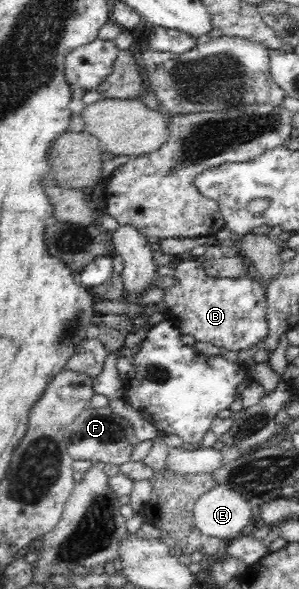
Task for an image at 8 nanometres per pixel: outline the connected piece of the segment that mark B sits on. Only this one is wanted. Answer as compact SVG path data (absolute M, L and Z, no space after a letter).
M183 258L174 268L174 284L164 290L164 302L171 317L171 323L181 335L193 336L197 342L208 342L226 350L248 350L259 345L268 334L266 291L263 283L242 274L234 278L214 278L203 267L202 259Z

